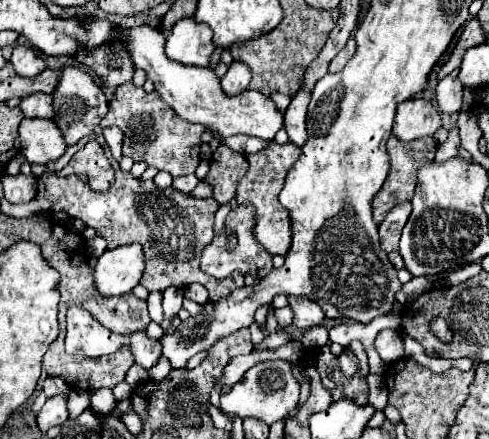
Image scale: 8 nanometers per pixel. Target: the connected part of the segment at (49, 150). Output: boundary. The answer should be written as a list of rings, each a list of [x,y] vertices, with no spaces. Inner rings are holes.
[[[24,118],[18,136],[22,142],[22,154],[30,164],[48,164],[50,160],[60,158],[66,150],[54,122],[44,118]]]

